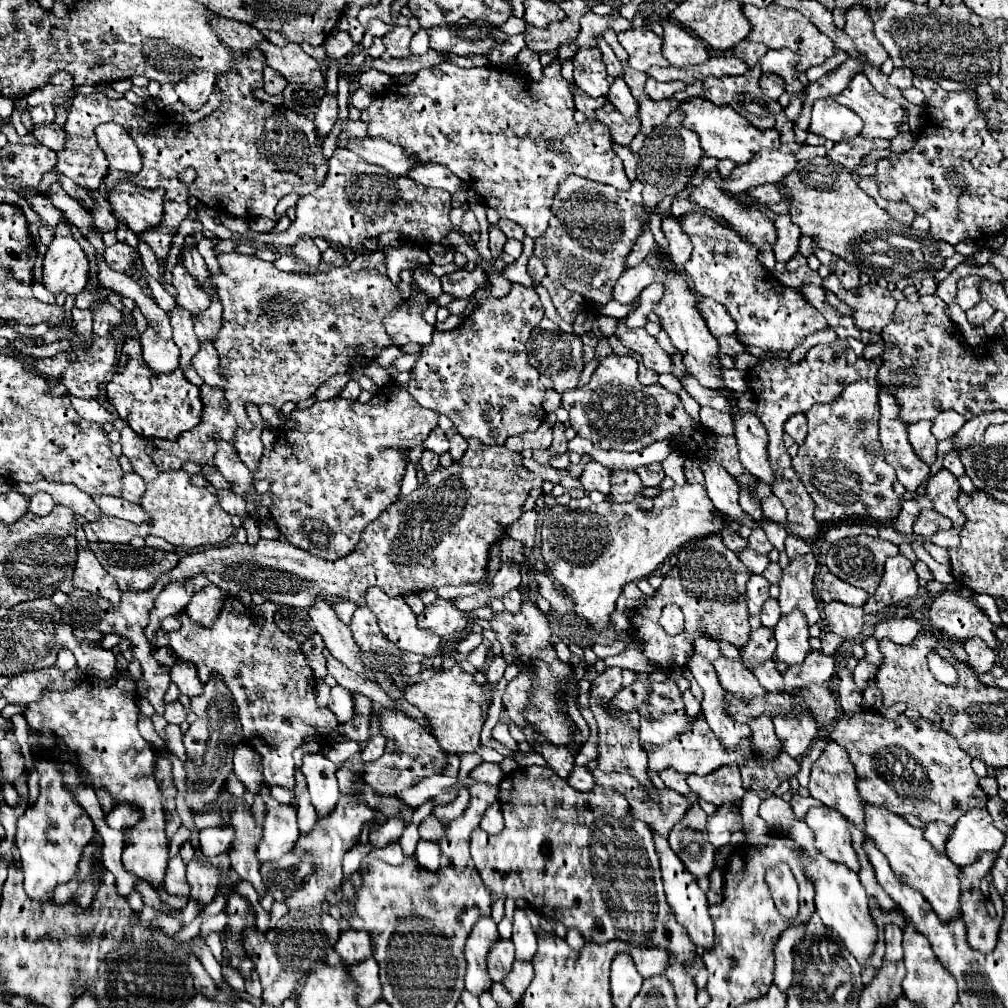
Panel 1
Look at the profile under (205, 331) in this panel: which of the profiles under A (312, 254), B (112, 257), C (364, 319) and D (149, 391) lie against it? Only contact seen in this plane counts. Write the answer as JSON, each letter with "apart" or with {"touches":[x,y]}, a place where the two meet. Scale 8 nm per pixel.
{"A":"apart","B":"apart","C":{"touches":[221,315]},"D":"apart"}

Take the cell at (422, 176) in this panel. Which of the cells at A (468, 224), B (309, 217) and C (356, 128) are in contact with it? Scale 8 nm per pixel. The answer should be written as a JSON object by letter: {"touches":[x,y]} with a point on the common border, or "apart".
{"A":"apart","B":{"touches":[428,186]},"C":"apart"}

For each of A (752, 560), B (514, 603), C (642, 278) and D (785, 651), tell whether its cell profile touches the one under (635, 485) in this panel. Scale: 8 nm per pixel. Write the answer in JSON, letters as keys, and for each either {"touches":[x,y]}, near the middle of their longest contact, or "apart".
{"A":"apart","B":"apart","C":"apart","D":"apart"}

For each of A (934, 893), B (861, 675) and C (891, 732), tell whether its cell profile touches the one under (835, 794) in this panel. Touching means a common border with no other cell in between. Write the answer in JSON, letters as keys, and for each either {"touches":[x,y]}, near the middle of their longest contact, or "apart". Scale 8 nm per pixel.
{"A":{"touches":[864,817]},"B":"apart","C":{"touches":[852,765]}}

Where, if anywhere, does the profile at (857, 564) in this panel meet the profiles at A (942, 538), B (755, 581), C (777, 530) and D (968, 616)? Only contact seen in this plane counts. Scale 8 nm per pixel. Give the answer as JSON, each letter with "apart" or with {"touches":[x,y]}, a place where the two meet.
{"A":"apart","B":"apart","C":"apart","D":"apart"}

